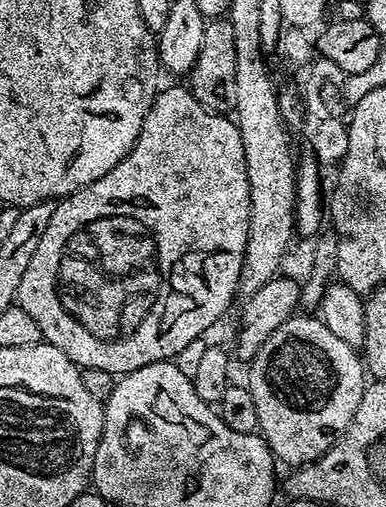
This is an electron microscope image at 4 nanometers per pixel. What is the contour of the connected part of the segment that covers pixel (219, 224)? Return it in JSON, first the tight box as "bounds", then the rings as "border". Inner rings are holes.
{"bounds":[18,87,250,374],"border":[[[190,87],[166,88],[156,95],[141,134],[129,154],[121,158],[121,162],[117,162],[105,178],[97,178],[97,182],[77,190],[72,196],[64,196],[56,203],[53,218],[49,218],[49,227],[37,246],[37,254],[33,254],[29,270],[25,270],[25,278],[21,278],[18,308],[25,310],[25,314],[41,326],[46,343],[57,346],[57,350],[64,352],[80,369],[96,368],[113,374],[126,374],[151,363],[174,361],[179,352],[189,346],[189,342],[200,339],[204,335],[202,332],[209,331],[226,314],[231,299],[240,291],[239,279],[249,238],[250,192],[239,128],[230,115],[206,112],[201,102],[193,98]]]}

